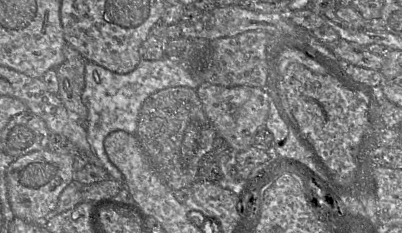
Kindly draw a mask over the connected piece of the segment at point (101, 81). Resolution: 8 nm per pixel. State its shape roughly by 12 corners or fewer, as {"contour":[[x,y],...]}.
{"contour":[[141,59],[127,74],[86,62],[88,140],[110,178],[117,130],[136,135],[140,110],[169,87],[198,89],[193,60]]}

